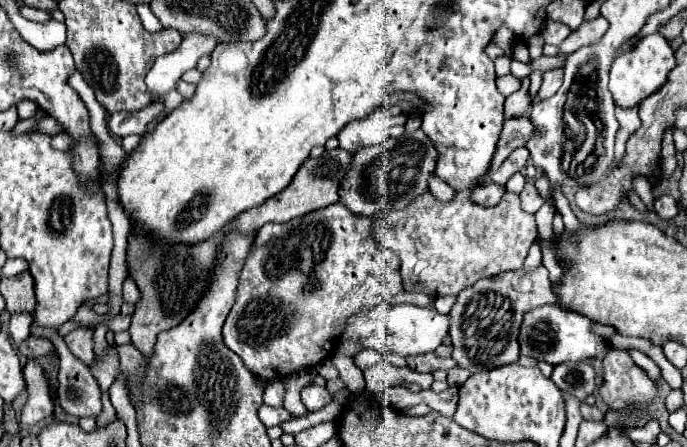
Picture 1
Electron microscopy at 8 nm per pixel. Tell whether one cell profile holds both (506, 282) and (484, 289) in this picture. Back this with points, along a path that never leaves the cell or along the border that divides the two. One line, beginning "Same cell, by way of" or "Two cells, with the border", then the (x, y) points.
Same cell, by way of (494, 287)

